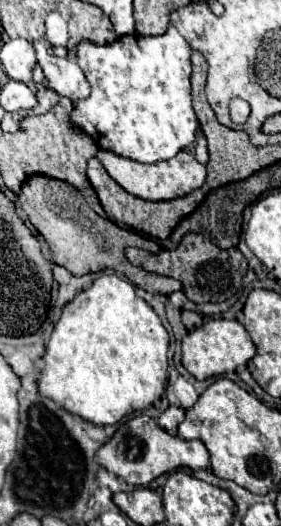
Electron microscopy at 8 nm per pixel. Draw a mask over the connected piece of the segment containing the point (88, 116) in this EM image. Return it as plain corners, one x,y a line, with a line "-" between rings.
170,24
168,30
160,36
120,36
110,44
94,44
82,40
76,48
76,62
86,74
92,92
88,98
72,102
70,124
84,134
90,134
102,150
112,150
118,156
154,164
176,156
180,150
194,142
198,130
198,118
192,108
192,90
190,90
190,72
192,72
192,48
186,38

